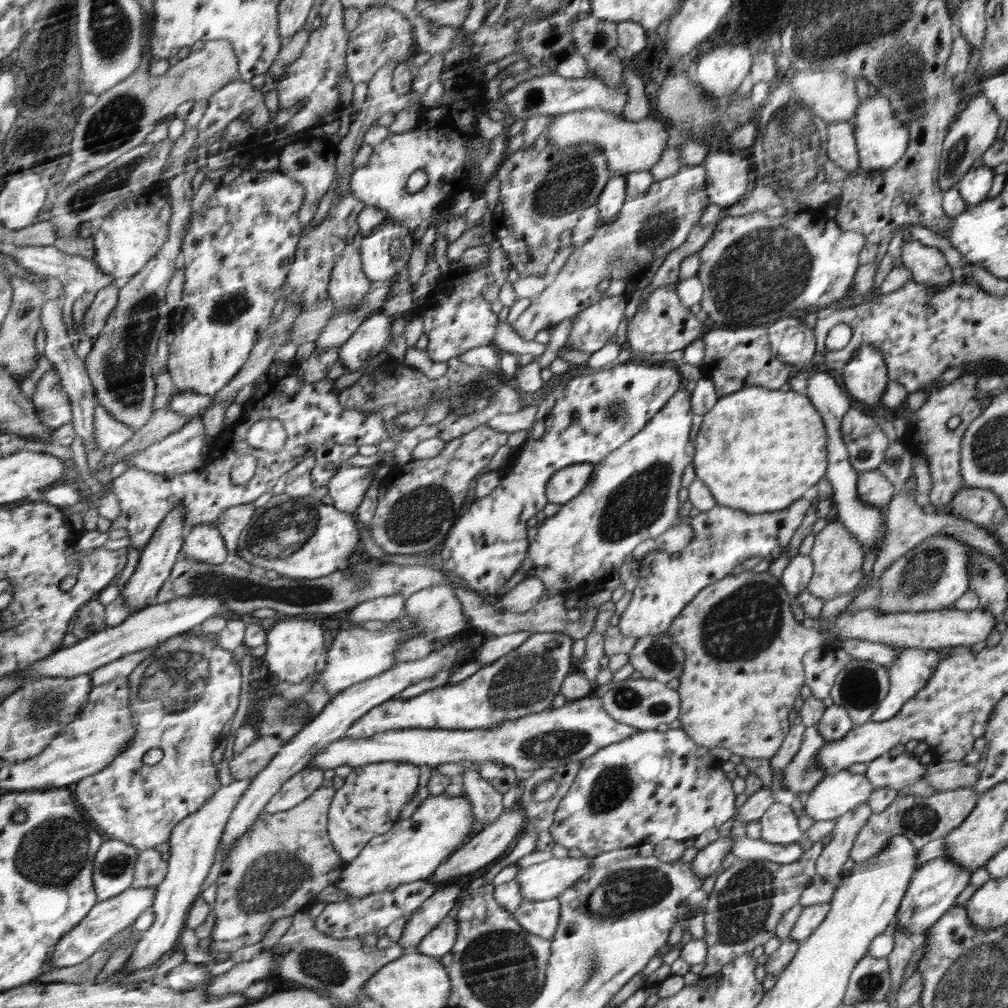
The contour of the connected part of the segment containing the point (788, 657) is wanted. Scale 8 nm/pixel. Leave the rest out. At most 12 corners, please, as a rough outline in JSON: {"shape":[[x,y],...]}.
{"shape":[[782,580],[706,587],[666,633],[696,744],[771,759],[822,645]]}

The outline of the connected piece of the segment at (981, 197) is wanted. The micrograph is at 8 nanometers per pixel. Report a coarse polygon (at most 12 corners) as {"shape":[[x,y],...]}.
{"shape":[[982,165],[959,181],[968,206],[987,198],[995,177]]}

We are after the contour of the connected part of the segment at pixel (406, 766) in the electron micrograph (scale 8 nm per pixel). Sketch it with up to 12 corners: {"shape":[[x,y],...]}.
{"shape":[[408,761],[353,767],[330,807],[349,863],[416,798]]}

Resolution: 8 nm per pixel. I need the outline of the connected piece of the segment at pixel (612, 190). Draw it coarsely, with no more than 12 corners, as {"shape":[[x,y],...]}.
{"shape":[[627,175],[613,177],[596,203],[598,227],[619,218]]}

